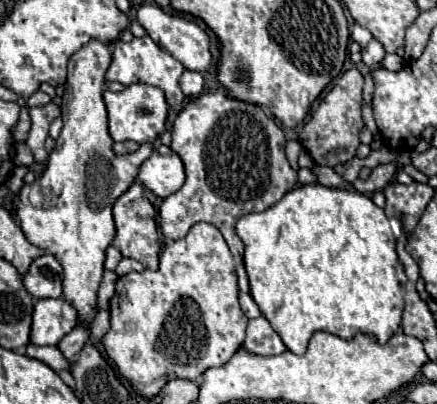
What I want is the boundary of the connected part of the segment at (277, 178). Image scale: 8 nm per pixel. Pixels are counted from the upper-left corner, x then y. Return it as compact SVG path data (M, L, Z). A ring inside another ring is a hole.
M219 89L215 93L203 93L181 109L173 125L171 149L181 157L187 181L159 207L163 235L167 239L181 239L195 223L215 225L235 257L239 290L248 293L243 243L235 233L235 225L241 215L269 209L297 183L297 173L285 157L285 135L281 127L261 107L229 99Z

